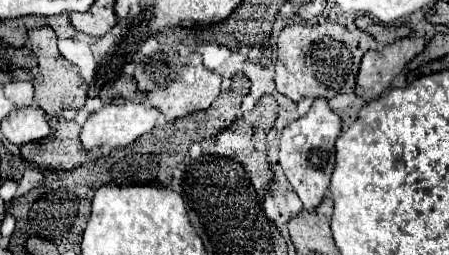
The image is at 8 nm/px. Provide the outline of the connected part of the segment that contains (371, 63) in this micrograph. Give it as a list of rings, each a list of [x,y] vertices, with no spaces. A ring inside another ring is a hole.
[[[407,37],[385,45],[383,49],[365,53],[357,77],[357,95],[365,101],[379,97],[389,89],[391,81],[405,69],[405,65],[425,49],[425,43],[427,41],[421,37]]]

